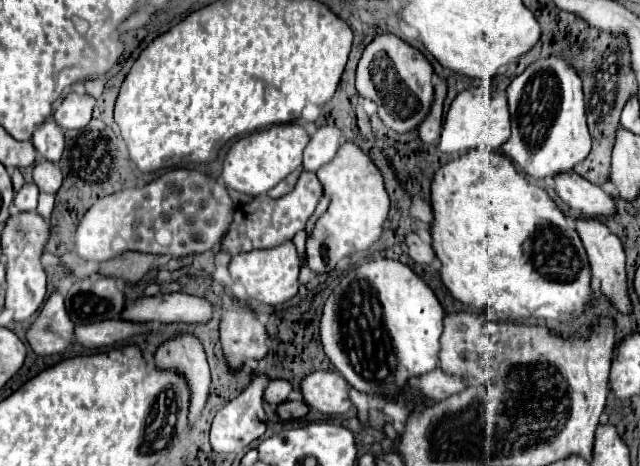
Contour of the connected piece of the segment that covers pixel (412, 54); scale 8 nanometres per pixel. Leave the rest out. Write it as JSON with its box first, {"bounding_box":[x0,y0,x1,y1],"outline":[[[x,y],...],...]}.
{"bounding_box":[356,34,434,134],"outline":[[[380,34],[364,48],[356,70],[356,90],[360,96],[378,104],[378,114],[386,126],[402,134],[418,128],[430,112],[434,100],[432,66],[418,48],[394,34]]]}

